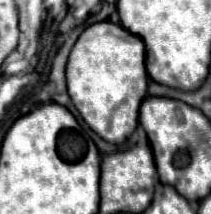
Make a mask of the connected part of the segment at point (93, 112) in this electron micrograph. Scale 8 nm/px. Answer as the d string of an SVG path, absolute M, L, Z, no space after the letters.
M113 22L89 26L75 42L67 62L69 96L87 126L109 144L123 144L137 128L139 106L147 98L145 44Z

